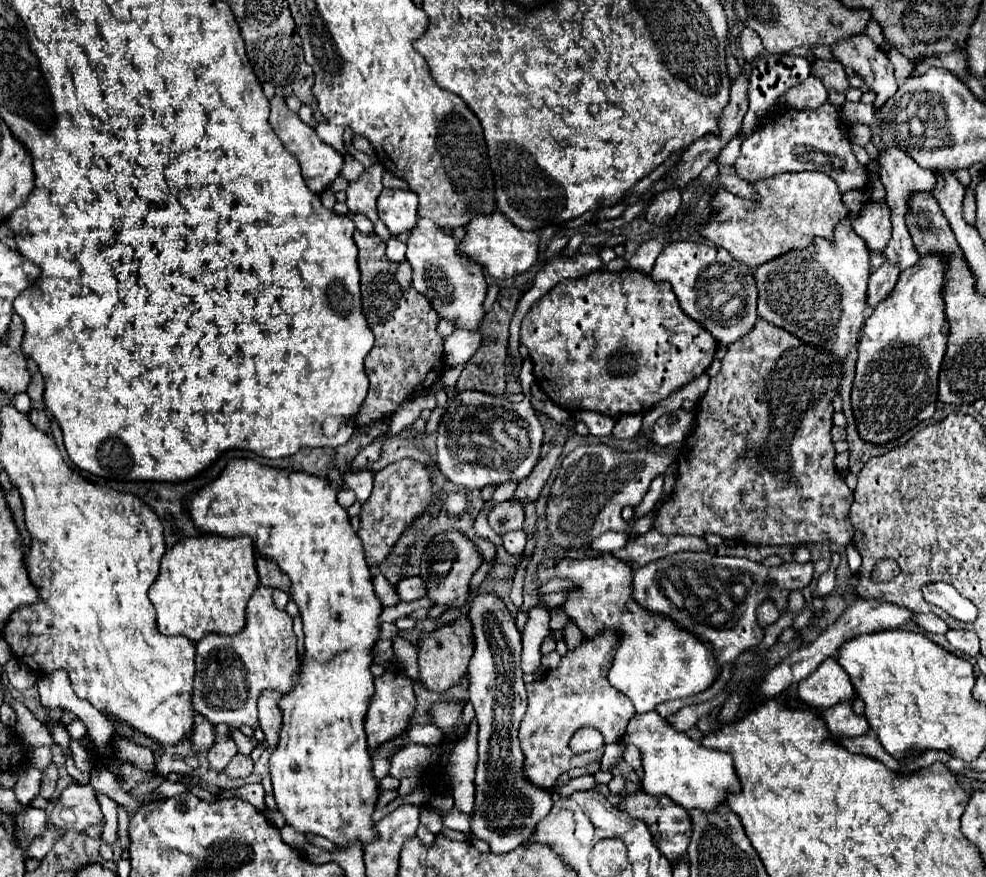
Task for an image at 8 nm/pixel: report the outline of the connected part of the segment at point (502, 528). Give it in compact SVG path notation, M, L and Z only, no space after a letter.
M507 501L497 503L489 513L489 525L497 533L507 533L507 531L521 529L523 519L525 519L523 511L519 511L519 507L511 507L511 503L507 503Z

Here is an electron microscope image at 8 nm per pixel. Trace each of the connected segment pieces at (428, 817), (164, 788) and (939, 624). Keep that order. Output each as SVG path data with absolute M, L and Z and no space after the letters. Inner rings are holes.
M421 809L421 825L427 825L429 827L429 831L433 831L435 835L441 831L441 827L443 827L443 821L441 821L441 817L439 817L439 813L435 813L433 809Z
M166 781L157 787L155 791L168 797L175 797L181 795L181 793L187 793L189 787L187 787L185 783L172 783Z
M919 613L919 615L913 615L911 621L927 633L947 633L949 631L949 627L943 623L943 619L939 619L935 613L927 613L927 615Z

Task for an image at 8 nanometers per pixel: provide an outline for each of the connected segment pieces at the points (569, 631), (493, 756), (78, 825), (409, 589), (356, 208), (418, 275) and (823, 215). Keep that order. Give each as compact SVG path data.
M567 623L565 625L565 641L569 645L569 649L575 649L575 645L579 645L583 641L583 635L579 635L579 627L575 627L575 623Z
M491 593L477 595L473 601L473 607L469 611L469 619L473 623L473 635L475 635L475 655L469 663L469 701L475 707L475 717L479 723L479 761L477 761L477 773L475 773L475 807L471 813L471 833L477 839L483 839L489 843L493 853L509 853L523 845L531 833L535 831L537 821L541 821L553 807L551 791L533 785L523 771L525 755L519 747L517 729L527 709L527 693L523 683L523 671L521 671L521 635L515 627L515 621L511 619L505 603Z
M79 783L63 789L49 815L49 821L59 829L65 827L73 831L85 831L91 825L99 825L103 821L103 813L97 803L95 789Z
M409 577L409 579L401 579L397 583L397 593L401 597L401 601L413 601L413 599L421 599L427 595L427 585L419 579L419 577Z
M379 163L371 165L369 169L363 171L363 175L355 181L349 183L347 187L347 209L351 215L355 213L363 213L367 215L371 221L377 221L377 197L383 189L381 185L381 175L383 175L383 167Z
M419 219L407 239L407 261L413 267L413 287L425 295L443 319L457 321L459 329L477 331L485 317L483 299L487 283L479 263L459 253L459 243L439 229L431 219Z
M803 171L795 175L779 175L753 185L759 193L757 201L747 201L731 195L727 189L719 189L709 203L711 211L719 213L697 227L705 239L727 249L735 259L749 267L759 267L789 251L805 249L815 237L833 239L833 227L849 215L837 183L823 173Z

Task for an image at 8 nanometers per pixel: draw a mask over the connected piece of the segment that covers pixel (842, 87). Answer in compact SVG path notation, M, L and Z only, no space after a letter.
M815 59L815 67L811 69L811 75L819 77L827 89L835 89L835 91L847 91L849 89L845 69L839 61Z

